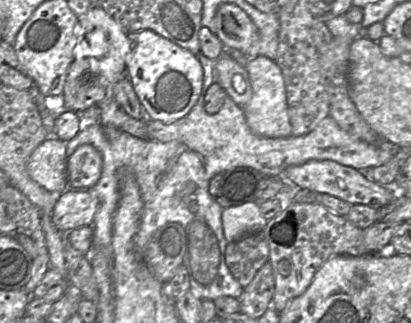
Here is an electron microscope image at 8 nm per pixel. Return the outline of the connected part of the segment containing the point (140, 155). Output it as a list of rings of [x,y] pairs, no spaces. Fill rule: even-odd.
[[[201,52],[196,55],[202,59],[205,68],[202,90],[190,112],[177,121],[179,137],[176,140],[162,143],[139,139],[113,126],[91,124],[66,142],[67,157],[83,144],[94,146],[102,155],[101,177],[95,186],[88,189],[99,202],[93,221],[91,248],[112,259],[113,218],[120,198],[118,171],[130,169],[138,183],[143,203],[140,223],[133,238],[139,258],[143,260],[144,249],[157,229],[168,223],[178,223],[185,232],[182,265],[188,272],[189,291],[200,300],[214,301],[222,296],[237,299],[244,288],[232,275],[225,261],[228,242],[222,228],[223,208],[208,190],[214,176],[235,168],[254,168],[264,176],[277,177],[286,168],[311,160],[332,160],[360,171],[387,163],[392,153],[351,136],[330,115],[306,135],[267,138],[250,130],[243,107],[235,104],[228,95],[217,113],[208,114],[204,110],[204,95],[214,82],[215,61]]]

